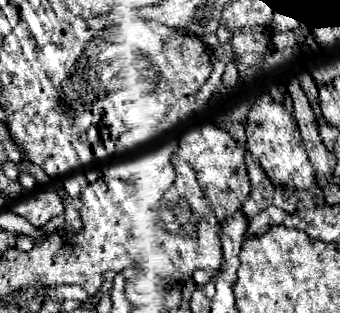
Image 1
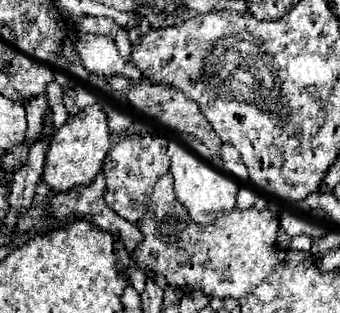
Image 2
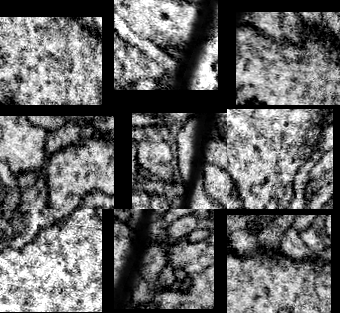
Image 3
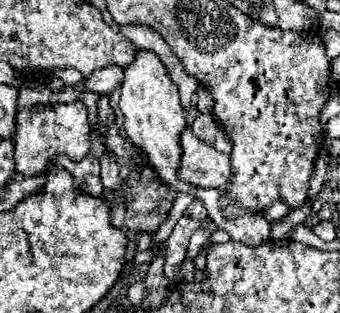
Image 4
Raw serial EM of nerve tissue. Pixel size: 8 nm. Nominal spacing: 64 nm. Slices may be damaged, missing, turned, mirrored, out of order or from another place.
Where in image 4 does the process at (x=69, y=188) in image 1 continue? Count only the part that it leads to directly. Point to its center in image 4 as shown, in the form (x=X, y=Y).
(x=205, y=128)

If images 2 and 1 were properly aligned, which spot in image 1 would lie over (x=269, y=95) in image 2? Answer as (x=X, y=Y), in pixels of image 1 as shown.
(x=87, y=81)

